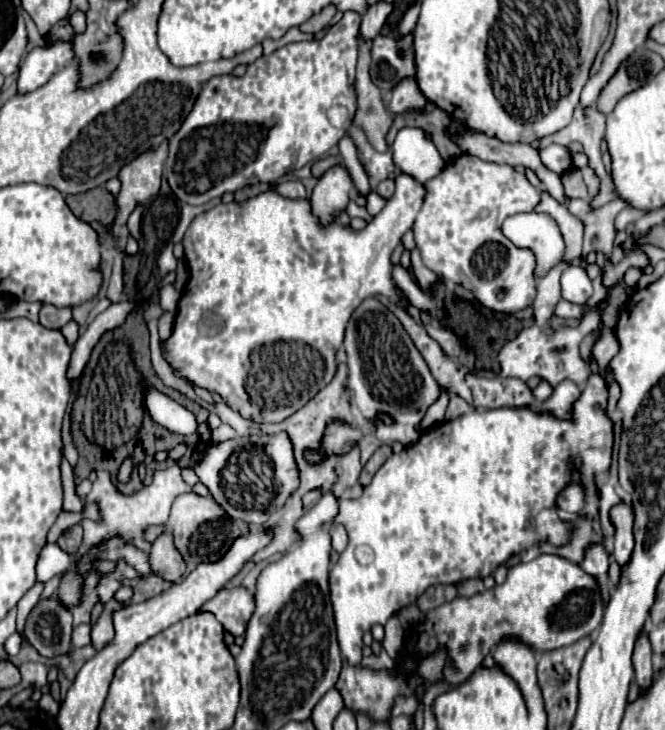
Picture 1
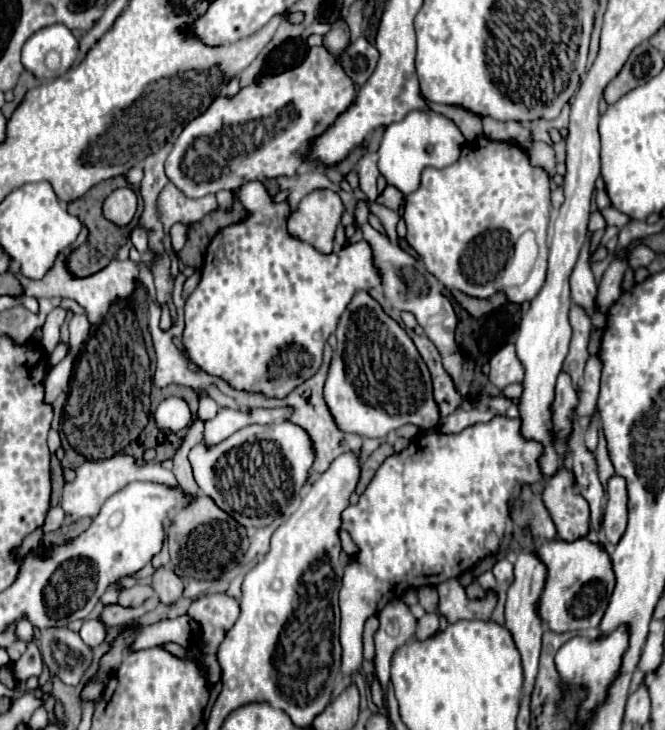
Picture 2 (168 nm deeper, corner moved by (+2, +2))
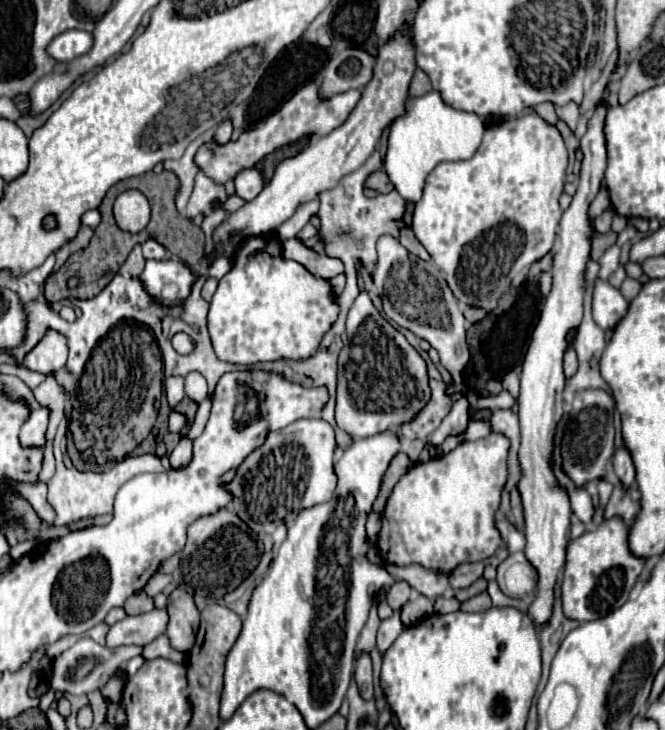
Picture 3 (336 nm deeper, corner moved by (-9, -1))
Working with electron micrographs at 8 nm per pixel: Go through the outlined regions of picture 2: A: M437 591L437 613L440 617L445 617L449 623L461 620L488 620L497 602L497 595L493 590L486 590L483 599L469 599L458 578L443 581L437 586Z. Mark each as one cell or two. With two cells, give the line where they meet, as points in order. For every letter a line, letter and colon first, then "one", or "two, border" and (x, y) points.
A: one

